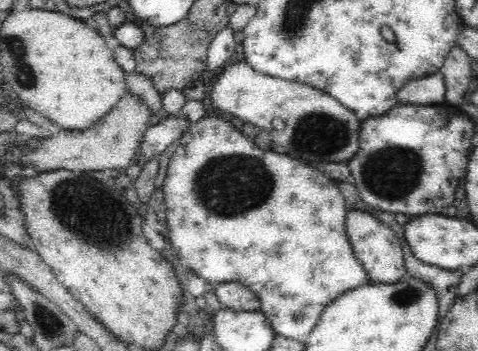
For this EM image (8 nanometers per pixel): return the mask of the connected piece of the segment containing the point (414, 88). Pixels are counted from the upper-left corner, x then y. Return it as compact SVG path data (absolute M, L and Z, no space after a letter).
M438 71L424 79L410 80L398 93L398 104L420 104L433 106L442 104L444 99L444 78Z

